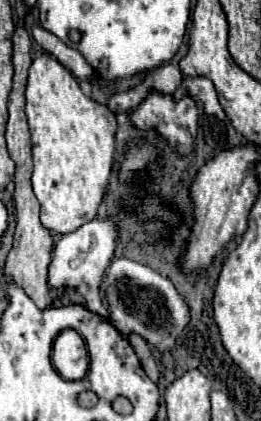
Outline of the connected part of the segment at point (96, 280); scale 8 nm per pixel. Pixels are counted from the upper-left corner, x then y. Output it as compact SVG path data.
M111 216L109 218L93 218L93 220L85 222L81 228L77 228L75 232L65 234L53 250L53 260L51 260L49 276L47 276L49 288L51 290L61 290L65 286L75 288L85 298L89 310L107 318L109 310L103 304L99 288L103 282L103 274L113 258L113 250L115 250L117 242L119 242L119 226L115 224L115 220Z

